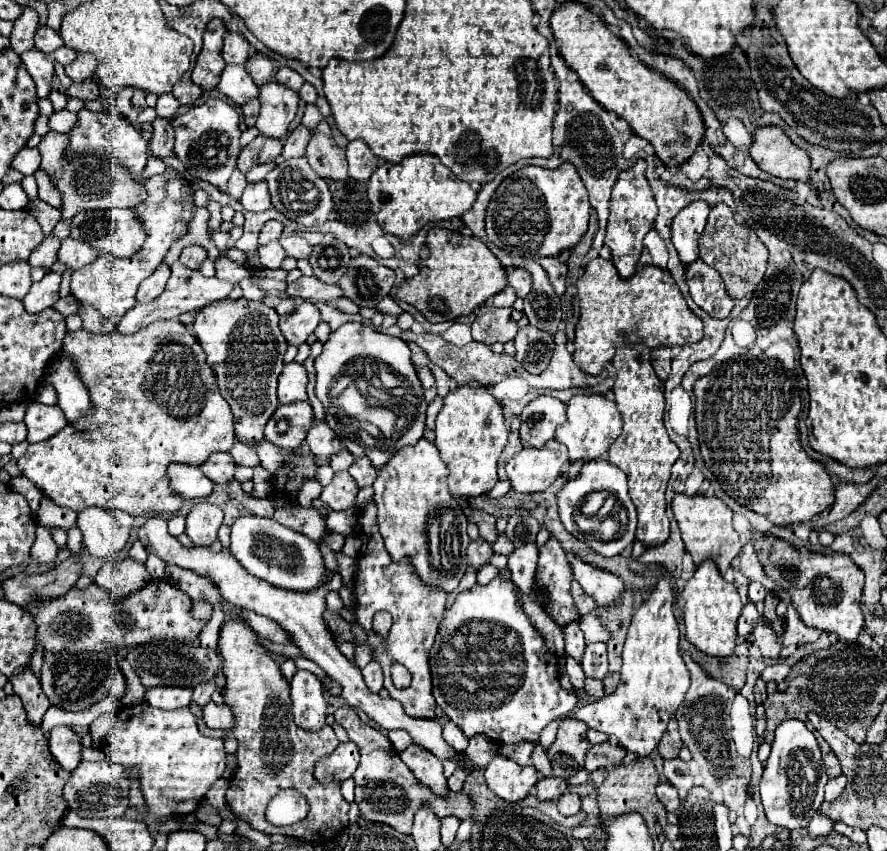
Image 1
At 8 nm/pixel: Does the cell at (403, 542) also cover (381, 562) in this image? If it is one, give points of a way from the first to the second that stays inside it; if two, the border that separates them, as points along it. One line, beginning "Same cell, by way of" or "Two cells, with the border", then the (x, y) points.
Two cells, with the border (378, 528), (381, 537), (384, 539), (386, 550), (394, 559), (394, 562), (399, 562), (403, 557), (409, 557), (414, 570)

